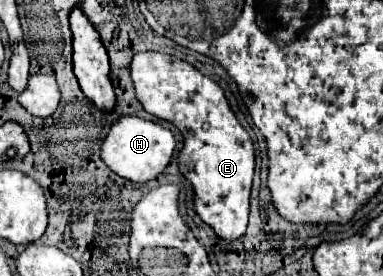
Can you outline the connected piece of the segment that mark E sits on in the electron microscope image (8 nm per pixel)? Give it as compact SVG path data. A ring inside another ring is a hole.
M135 53L131 65L135 95L143 109L171 121L183 135L179 171L193 187L193 209L217 237L235 241L245 235L249 217L249 191L255 169L255 151L249 133L239 125L223 89L193 65L165 53Z

